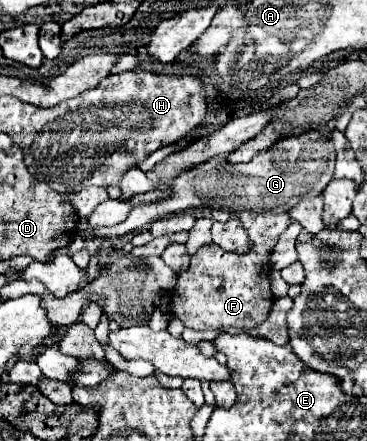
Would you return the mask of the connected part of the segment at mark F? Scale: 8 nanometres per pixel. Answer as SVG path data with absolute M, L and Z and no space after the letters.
M252 213L242 219L244 229L250 237L250 251L234 253L224 251L218 245L210 243L198 249L196 255L190 259L188 271L178 275L176 287L170 291L170 305L166 311L154 307L148 327L154 331L166 329L170 319L180 319L186 327L196 331L204 329L226 329L226 327L240 327L252 329L266 321L274 295L270 291L270 255L282 231L292 223L288 213Z

